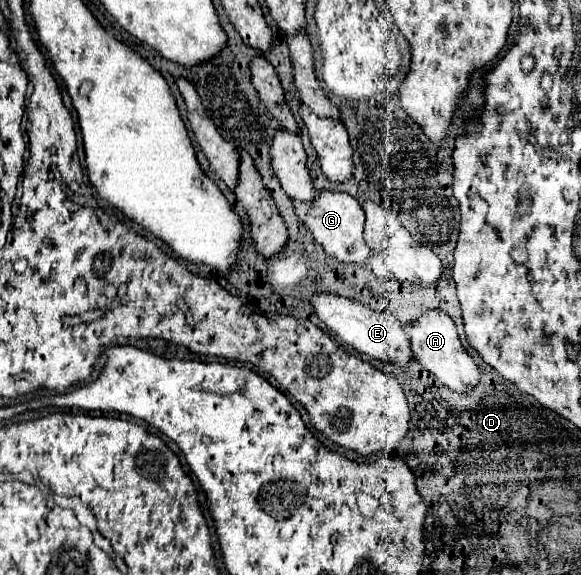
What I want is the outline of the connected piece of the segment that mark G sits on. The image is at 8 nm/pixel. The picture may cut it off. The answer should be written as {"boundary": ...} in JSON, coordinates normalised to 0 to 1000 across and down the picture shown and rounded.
{"boundary":[[[552,332],[549,343],[528,357],[504,350],[511,377],[535,398],[542,419],[580,454],[587,457],[628,457],[635,447],[642,447],[642,433],[632,430],[625,416],[625,395],[628,395],[628,370],[621,357],[597,336],[577,336],[577,332]]]}

